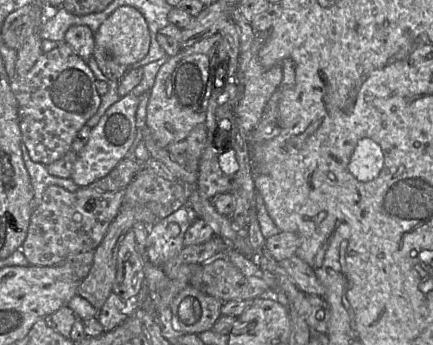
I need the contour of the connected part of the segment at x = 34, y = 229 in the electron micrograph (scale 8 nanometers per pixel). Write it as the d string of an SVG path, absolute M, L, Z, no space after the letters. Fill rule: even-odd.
M57 185L47 187L40 205L31 215L27 236L20 250L34 266L56 266L69 255L95 250L117 217L124 194L125 190L105 192L79 188L72 193Z

